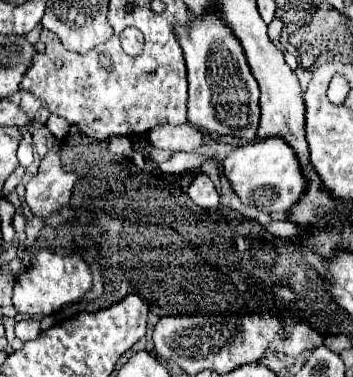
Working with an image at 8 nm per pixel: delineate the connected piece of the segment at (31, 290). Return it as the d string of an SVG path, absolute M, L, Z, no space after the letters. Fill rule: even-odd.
M37 254L31 262L31 270L23 272L15 280L13 304L23 316L47 316L65 304L77 302L93 286L91 266L81 256L67 256L55 260L53 254Z

